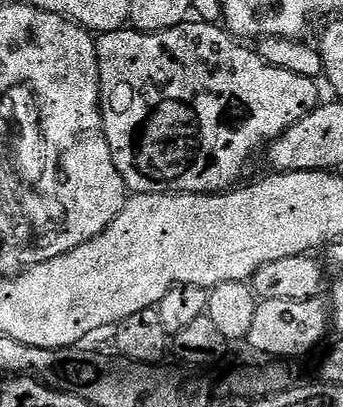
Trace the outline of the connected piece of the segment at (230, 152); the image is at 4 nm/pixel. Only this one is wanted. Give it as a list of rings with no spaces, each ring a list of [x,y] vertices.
[[[190,19],[185,21],[181,25],[171,27],[167,31],[159,31],[158,33],[140,33],[137,29],[132,27],[126,27],[124,29],[116,29],[110,33],[100,34],[96,38],[97,43],[97,66],[99,67],[99,79],[101,80],[101,99],[99,102],[99,108],[101,108],[101,117],[99,113],[99,125],[103,130],[103,136],[106,143],[111,147],[111,159],[115,159],[115,167],[119,171],[121,178],[125,180],[126,190],[130,194],[135,193],[224,193],[236,186],[238,182],[242,180],[241,176],[245,173],[245,168],[249,165],[249,160],[253,157],[253,152],[256,149],[264,150],[266,147],[273,144],[273,140],[279,135],[283,135],[287,130],[290,129],[295,123],[299,123],[299,119],[303,119],[313,109],[316,109],[319,102],[322,100],[321,93],[317,90],[318,82],[314,79],[304,77],[303,75],[295,74],[293,71],[285,70],[283,67],[273,66],[260,56],[257,51],[248,49],[248,44],[242,43],[238,38],[234,37],[232,33],[226,31],[220,24],[210,23],[200,19]]]

